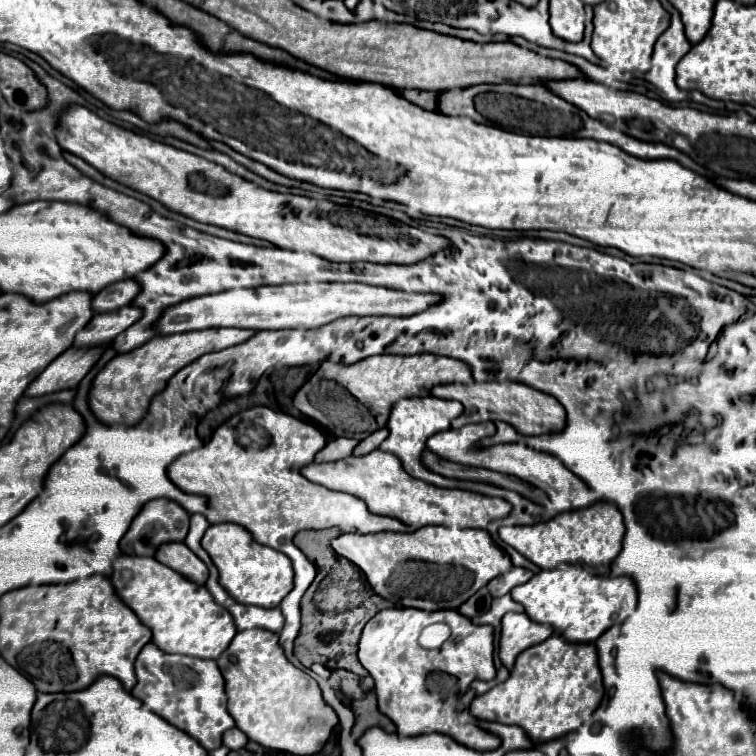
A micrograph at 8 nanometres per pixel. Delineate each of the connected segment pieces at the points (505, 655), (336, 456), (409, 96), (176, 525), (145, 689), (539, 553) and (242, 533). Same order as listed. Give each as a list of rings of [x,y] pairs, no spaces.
[[[518,612],[506,614],[504,616],[504,630],[500,634],[500,660],[502,660],[502,664],[510,670],[514,666],[516,656],[522,650],[526,650],[534,644],[540,644],[542,640],[546,640],[552,634],[554,634],[552,626],[532,622],[526,614],[518,614]]]
[[[336,438],[332,442],[328,442],[318,454],[316,454],[316,462],[336,462],[336,460],[344,460],[348,456],[352,456],[352,450],[356,448],[358,440],[354,438]]]
[[[398,90],[406,100],[410,100],[412,104],[418,104],[424,110],[432,110],[438,112],[438,100],[440,100],[440,92],[424,92],[424,90]]]
[[[168,498],[150,500],[148,504],[144,504],[140,514],[132,520],[126,536],[120,540],[120,552],[126,556],[130,556],[130,552],[134,556],[154,556],[160,544],[184,542],[188,524],[190,524],[190,514],[178,502],[168,500]]]
[[[148,642],[136,660],[138,684],[132,694],[154,714],[196,738],[208,752],[222,746],[222,734],[234,728],[234,718],[226,708],[224,678],[214,660],[198,660],[180,654],[166,654]]]
[[[596,502],[590,508],[578,508],[570,512],[562,512],[548,522],[534,526],[502,526],[500,538],[516,548],[522,556],[532,560],[544,570],[552,570],[558,562],[578,564],[590,570],[598,570],[600,574],[608,574],[610,562],[618,556],[622,548],[624,524],[622,514],[612,502]]]
[[[212,524],[202,538],[202,548],[216,564],[220,584],[240,604],[276,608],[294,586],[292,562],[282,552],[258,544],[252,534],[238,524]]]

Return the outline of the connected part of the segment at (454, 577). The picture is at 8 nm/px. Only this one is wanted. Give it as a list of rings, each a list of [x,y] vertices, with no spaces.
[[[424,526],[414,532],[376,532],[376,534],[340,534],[330,542],[332,550],[338,556],[354,562],[366,576],[368,584],[382,598],[398,604],[420,610],[456,610],[492,578],[508,572],[512,560],[494,544],[486,530],[452,530],[446,526]]]

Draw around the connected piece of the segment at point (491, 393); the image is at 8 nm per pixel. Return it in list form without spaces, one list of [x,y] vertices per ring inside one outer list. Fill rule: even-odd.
[[[474,382],[474,384],[438,384],[432,388],[432,396],[444,398],[444,400],[458,400],[464,406],[464,412],[452,420],[452,428],[462,428],[470,422],[486,422],[486,420],[504,420],[512,424],[518,432],[528,436],[538,436],[546,432],[556,432],[564,426],[566,412],[562,404],[550,396],[544,394],[532,386],[526,386],[522,382]]]

